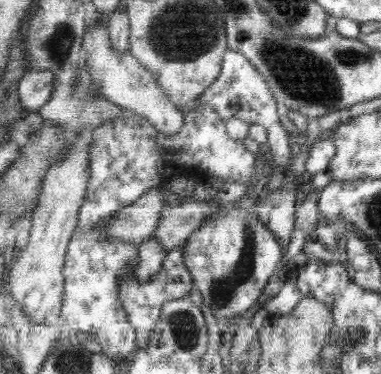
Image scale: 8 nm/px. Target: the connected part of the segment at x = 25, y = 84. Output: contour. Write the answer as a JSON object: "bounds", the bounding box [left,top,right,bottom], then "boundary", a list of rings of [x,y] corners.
{"bounds":[18,68,56,111],"boundary":[[[49,68],[44,71],[28,71],[18,82],[18,95],[22,107],[29,111],[37,111],[53,95],[56,88],[56,75]]]}

